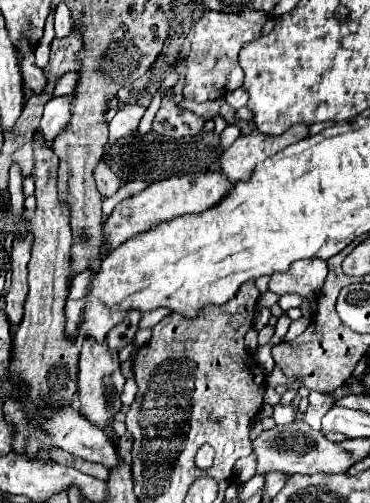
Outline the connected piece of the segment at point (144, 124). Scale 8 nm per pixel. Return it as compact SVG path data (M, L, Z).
M158 90L153 95L150 106L147 108L142 119L140 120L140 123L137 128L138 139L142 139L143 136L151 130L153 119L157 111L159 110L160 105L161 105L161 92Z

